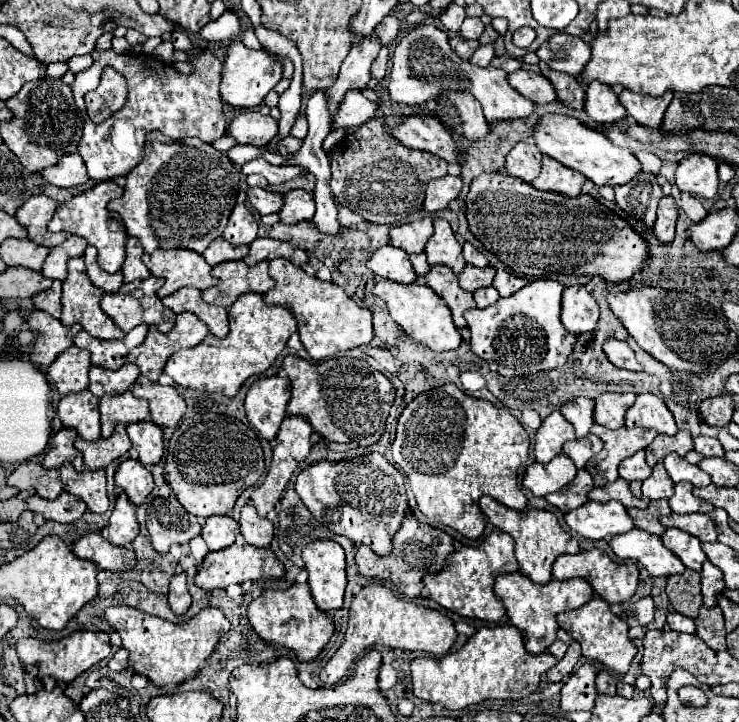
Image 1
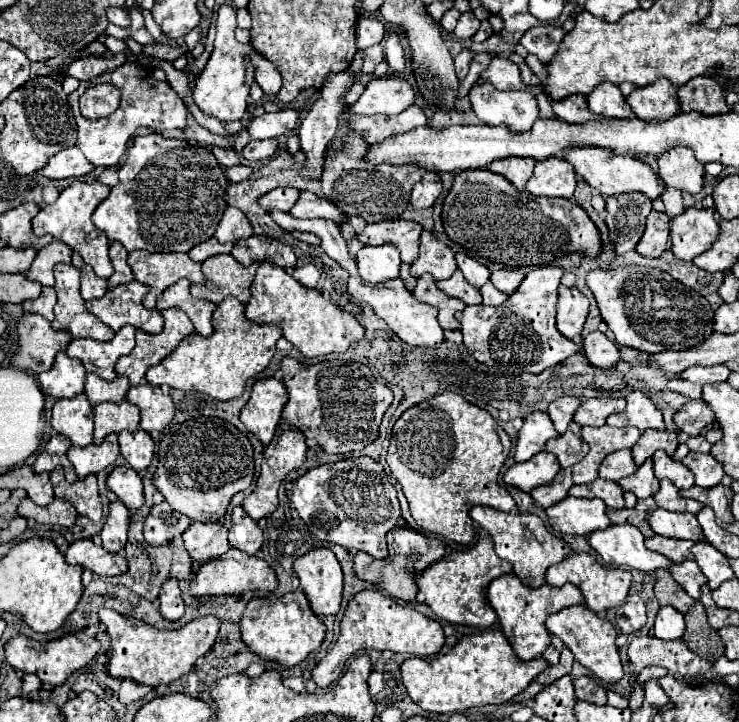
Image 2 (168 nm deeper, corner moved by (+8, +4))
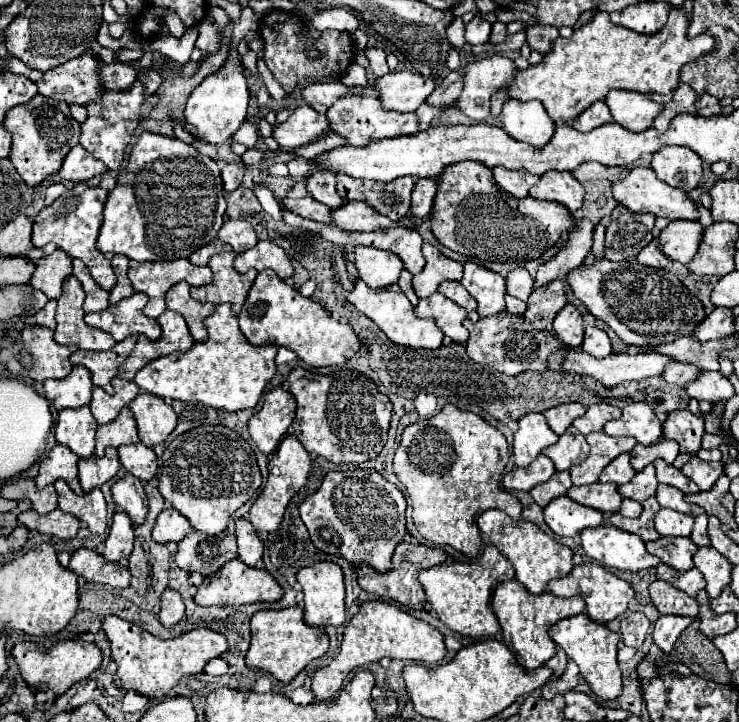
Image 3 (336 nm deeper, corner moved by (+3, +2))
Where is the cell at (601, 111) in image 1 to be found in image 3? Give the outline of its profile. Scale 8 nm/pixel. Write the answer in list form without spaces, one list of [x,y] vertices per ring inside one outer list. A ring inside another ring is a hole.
[[[610,91],[606,105],[610,107],[614,121],[632,133],[650,129],[658,113],[664,109],[662,103],[654,103],[646,95],[632,91]]]

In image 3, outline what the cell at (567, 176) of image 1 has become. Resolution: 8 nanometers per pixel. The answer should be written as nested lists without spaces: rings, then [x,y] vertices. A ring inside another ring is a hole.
[[[548,171],[530,189],[530,197],[556,201],[570,213],[576,213],[584,201],[584,187],[574,179],[570,171]]]

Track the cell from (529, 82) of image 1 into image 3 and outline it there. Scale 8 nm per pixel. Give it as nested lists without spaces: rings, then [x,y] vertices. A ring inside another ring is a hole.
[[[500,55],[472,61],[464,69],[464,87],[456,107],[474,121],[484,121],[490,115],[490,97],[512,81],[516,65]]]

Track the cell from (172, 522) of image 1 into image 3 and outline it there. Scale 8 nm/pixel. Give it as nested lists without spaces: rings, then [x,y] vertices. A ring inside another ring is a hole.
[[[164,509],[156,519],[152,539],[158,543],[170,543],[170,541],[178,543],[190,533],[190,529],[192,525],[184,515],[180,515],[176,509]]]

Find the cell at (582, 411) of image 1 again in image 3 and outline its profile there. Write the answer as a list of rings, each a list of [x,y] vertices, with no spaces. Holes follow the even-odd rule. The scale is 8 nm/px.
[[[564,403],[564,405],[556,405],[552,409],[544,411],[544,417],[550,425],[550,429],[556,435],[562,435],[576,417],[582,417],[586,411],[586,407],[582,403]]]

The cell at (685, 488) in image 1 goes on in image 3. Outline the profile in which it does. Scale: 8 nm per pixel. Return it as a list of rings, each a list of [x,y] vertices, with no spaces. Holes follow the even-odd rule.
[[[658,485],[658,491],[656,491],[656,499],[662,507],[668,507],[668,509],[674,509],[678,513],[686,513],[690,517],[696,517],[702,513],[700,507],[694,507],[690,503],[684,501],[684,493],[678,491],[676,487],[670,487],[670,485]]]

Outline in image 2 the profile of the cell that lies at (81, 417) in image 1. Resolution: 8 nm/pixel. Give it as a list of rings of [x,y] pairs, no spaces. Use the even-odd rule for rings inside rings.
[[[79,393],[73,399],[57,399],[51,425],[57,433],[69,437],[73,445],[89,445],[93,439],[93,405],[89,405],[85,393]]]

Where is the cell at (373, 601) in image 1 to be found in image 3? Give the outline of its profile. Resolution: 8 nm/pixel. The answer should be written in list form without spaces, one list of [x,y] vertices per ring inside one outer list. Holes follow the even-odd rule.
[[[368,601],[360,605],[360,611],[350,619],[348,627],[344,629],[340,653],[330,661],[330,665],[318,669],[312,677],[312,695],[318,701],[334,699],[334,695],[344,685],[348,673],[354,673],[360,667],[366,667],[380,659],[402,659],[402,661],[418,661],[424,665],[438,665],[446,657],[444,637],[438,629],[430,627],[428,623],[408,615],[400,607],[384,601]]]

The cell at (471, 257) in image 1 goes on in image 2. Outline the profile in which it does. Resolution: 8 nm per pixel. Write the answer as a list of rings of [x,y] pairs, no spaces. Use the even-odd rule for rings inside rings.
[[[457,253],[455,255],[457,259],[457,267],[461,269],[461,273],[465,275],[465,279],[475,285],[475,287],[483,287],[487,281],[489,281],[489,269],[481,263],[477,263],[475,259],[463,255],[463,253]]]

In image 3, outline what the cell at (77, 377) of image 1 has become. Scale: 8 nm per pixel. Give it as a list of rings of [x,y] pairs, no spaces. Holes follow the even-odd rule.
[[[74,367],[66,379],[48,379],[44,383],[46,399],[60,411],[60,409],[78,409],[90,403],[92,383],[90,371],[84,367]]]

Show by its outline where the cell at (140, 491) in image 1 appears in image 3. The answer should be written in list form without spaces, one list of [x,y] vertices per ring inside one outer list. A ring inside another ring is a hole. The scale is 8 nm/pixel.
[[[126,473],[122,481],[112,485],[112,495],[114,495],[116,505],[124,509],[124,513],[130,517],[134,527],[144,523],[148,507],[146,507],[144,485],[140,479],[134,479],[132,475]]]

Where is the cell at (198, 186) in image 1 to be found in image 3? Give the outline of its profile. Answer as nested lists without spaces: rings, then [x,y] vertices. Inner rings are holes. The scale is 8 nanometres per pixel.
[[[142,133],[138,143],[130,151],[126,169],[118,175],[114,191],[110,191],[104,207],[104,223],[96,241],[96,249],[108,257],[126,255],[134,261],[174,261],[188,259],[196,249],[208,245],[218,237],[224,223],[226,199],[220,179],[220,169],[216,161],[196,151],[174,137],[164,137],[156,133]]]

